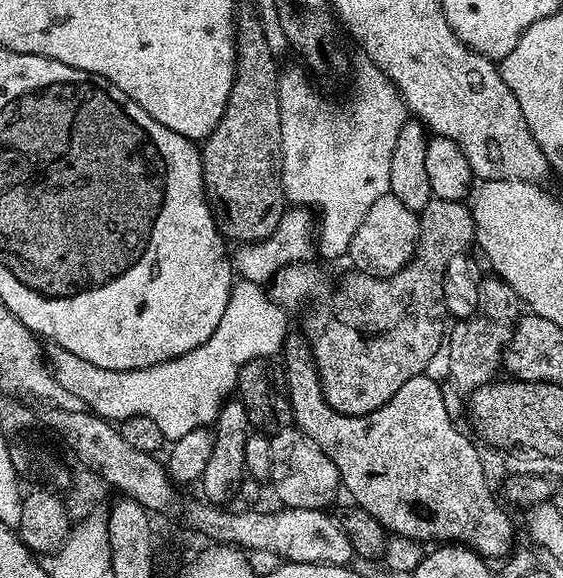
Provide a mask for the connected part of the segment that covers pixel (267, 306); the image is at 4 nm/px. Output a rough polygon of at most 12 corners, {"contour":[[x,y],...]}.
{"contour":[[233,284],[203,345],[134,371],[53,345],[55,381],[100,419],[166,440],[216,424],[247,361],[291,331],[262,284]]}

